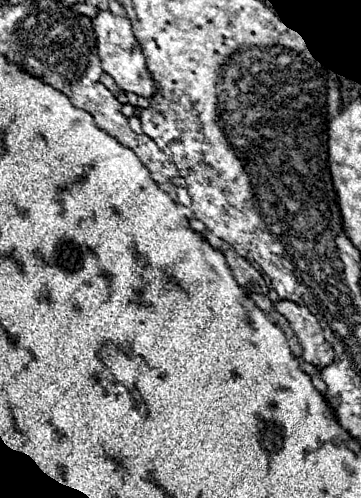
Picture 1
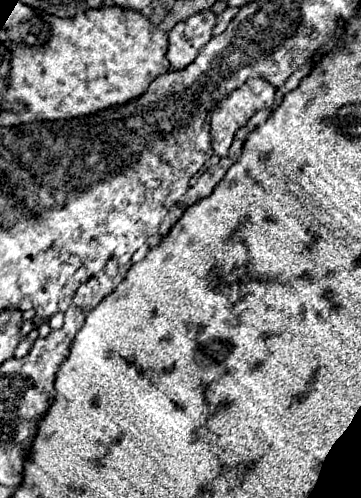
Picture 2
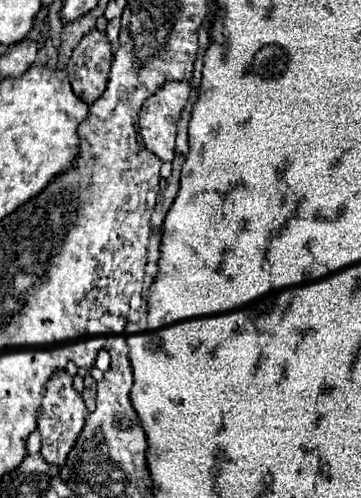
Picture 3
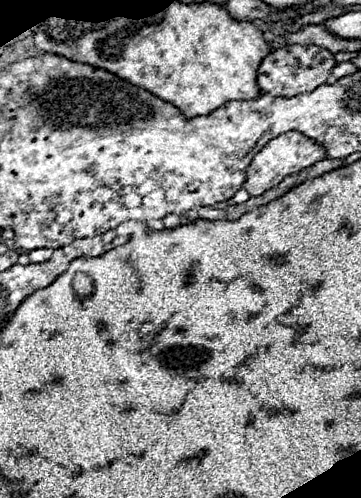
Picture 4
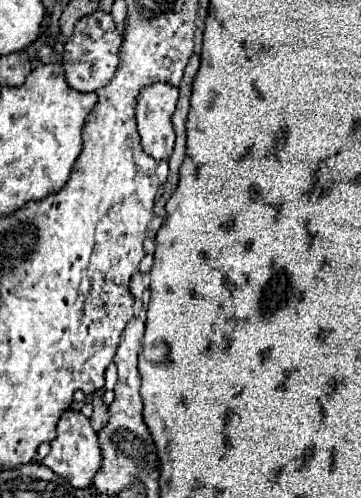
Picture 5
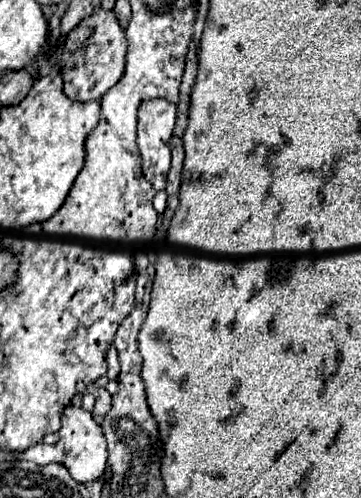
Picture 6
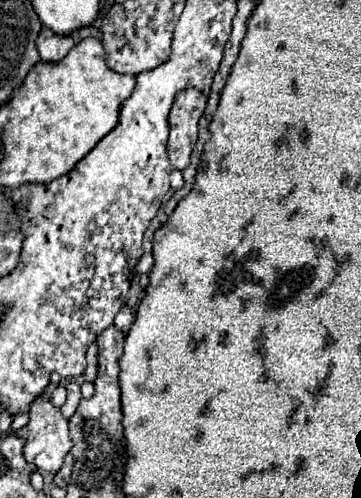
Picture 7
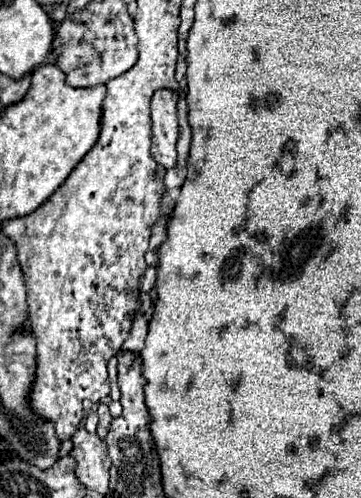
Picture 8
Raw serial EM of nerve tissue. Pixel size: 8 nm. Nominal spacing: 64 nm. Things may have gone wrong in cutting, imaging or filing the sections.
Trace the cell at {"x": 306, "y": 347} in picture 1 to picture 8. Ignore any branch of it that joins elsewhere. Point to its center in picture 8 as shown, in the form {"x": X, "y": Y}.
{"x": 165, "y": 124}

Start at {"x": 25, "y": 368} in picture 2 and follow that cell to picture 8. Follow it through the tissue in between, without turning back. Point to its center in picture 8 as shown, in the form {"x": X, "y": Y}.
{"x": 131, "y": 448}

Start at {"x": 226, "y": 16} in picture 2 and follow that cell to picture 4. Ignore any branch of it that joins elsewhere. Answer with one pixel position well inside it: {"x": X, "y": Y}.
{"x": 341, "y": 71}

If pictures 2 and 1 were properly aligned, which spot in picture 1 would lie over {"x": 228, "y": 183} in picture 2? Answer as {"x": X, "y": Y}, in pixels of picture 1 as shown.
{"x": 247, "y": 303}

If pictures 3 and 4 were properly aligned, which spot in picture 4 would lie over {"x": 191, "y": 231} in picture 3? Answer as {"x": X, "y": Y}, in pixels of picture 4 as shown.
{"x": 209, "y": 247}

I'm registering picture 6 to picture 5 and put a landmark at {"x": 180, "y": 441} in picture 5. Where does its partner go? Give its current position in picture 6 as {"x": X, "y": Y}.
{"x": 181, "y": 428}

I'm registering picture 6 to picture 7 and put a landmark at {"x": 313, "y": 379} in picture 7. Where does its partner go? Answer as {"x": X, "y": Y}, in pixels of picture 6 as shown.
{"x": 335, "y": 330}

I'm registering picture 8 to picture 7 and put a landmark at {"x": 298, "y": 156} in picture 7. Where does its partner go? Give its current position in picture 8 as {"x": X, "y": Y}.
{"x": 276, "y": 127}

